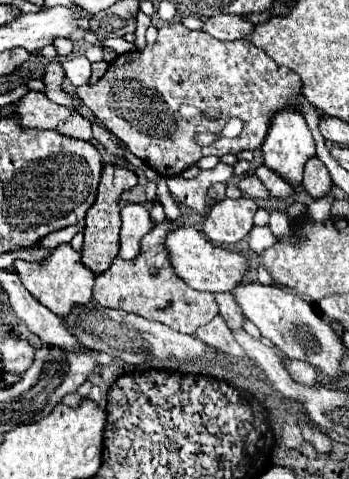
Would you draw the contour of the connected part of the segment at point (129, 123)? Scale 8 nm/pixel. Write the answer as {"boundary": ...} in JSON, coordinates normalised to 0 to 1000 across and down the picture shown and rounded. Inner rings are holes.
{"boundary":[[[501,42],[501,46],[484,46],[467,58],[456,58],[456,75],[438,96],[415,96],[410,104],[387,104],[387,109],[335,117],[312,134],[307,150],[272,175],[226,180],[221,205],[232,205],[266,230],[266,238],[330,284],[341,284],[364,301],[364,309],[393,330],[404,330],[421,347],[433,347],[461,367],[507,367],[507,363],[519,363],[519,355],[530,347],[570,338],[570,330],[582,330],[582,326],[599,326],[599,322],[645,326],[645,322],[679,322],[691,313],[742,309],[754,296],[754,284],[765,276],[765,251],[771,251],[777,234],[788,234],[788,225],[799,225],[799,217],[845,217],[851,221],[845,200],[857,192],[862,192],[857,159],[817,138],[794,138],[754,104],[731,100],[708,84],[668,84],[668,88],[622,84],[622,79],[599,75],[593,67],[542,63],[519,46]],[[513,217],[547,217],[547,221],[570,225],[576,238],[564,238],[547,251],[530,251],[507,234]],[[593,225],[616,225],[628,234],[628,246],[599,251],[582,238]],[[662,246],[685,246],[696,255],[696,271],[685,284],[650,288],[639,280],[616,280],[622,292],[610,301],[599,301],[599,305],[559,301],[553,284],[564,276],[599,276],[599,271],[628,276],[628,267],[639,267]]]}

